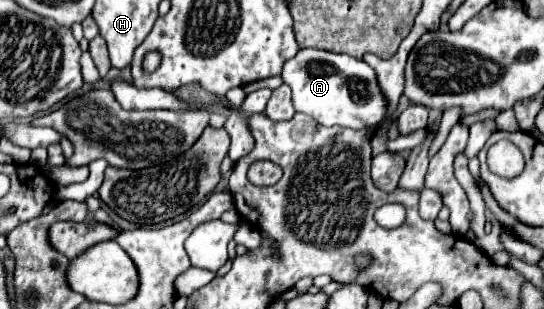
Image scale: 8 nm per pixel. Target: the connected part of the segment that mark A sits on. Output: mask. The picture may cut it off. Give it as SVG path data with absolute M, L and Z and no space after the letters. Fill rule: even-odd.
M302 48L284 64L282 80L292 88L296 112L312 116L322 126L344 126L360 130L384 120L384 96L378 88L374 70L364 60L320 48Z

